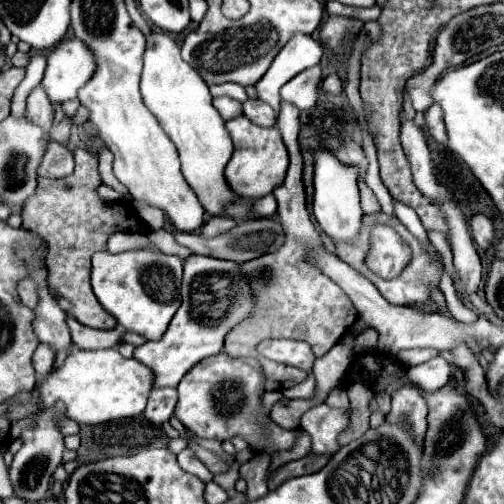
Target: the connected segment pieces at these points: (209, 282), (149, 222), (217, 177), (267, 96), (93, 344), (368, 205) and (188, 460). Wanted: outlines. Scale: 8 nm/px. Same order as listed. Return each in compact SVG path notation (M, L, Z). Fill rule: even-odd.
M190 255L184 261L180 297L182 305L170 321L168 331L160 339L146 341L134 349L134 359L156 373L154 387L176 387L200 359L220 353L226 333L254 311L252 291L238 265L206 255Z
M140 207L138 209L138 217L150 229L164 227L164 213L160 213L160 209L156 209L156 207Z
M150 33L146 39L140 91L146 107L154 113L164 133L176 145L182 175L196 193L204 211L212 217L226 215L226 207L238 199L224 177L226 163L232 155L232 139L228 137L226 121L212 105L208 85L192 67L186 65L186 61L180 57L180 47L166 33Z
M294 33L292 39L284 45L284 49L276 55L266 75L256 83L258 97L272 105L276 111L280 109L280 89L286 81L290 81L296 73L318 65L322 57L322 43L314 41L312 35Z
M68 315L68 327L70 327L70 333L72 333L74 345L80 347L80 349L106 349L106 347L116 347L120 343L120 337L126 333L120 325L116 325L114 329L108 329L108 331L84 327L84 325L80 325L70 315Z
M360 181L360 183L358 183L358 187L360 187L360 195L362 195L362 213L364 213L364 215L380 213L380 211L382 211L382 207L380 207L380 203L378 203L376 195L372 193L372 189L370 189L364 181Z
M184 449L184 451L178 455L178 463L180 463L180 467L182 467L184 471L196 475L196 477L198 477L200 481L204 481L204 483L208 483L208 481L213 478L213 474L206 469L206 465L202 465L202 461L196 459L196 455L194 455L192 449Z

